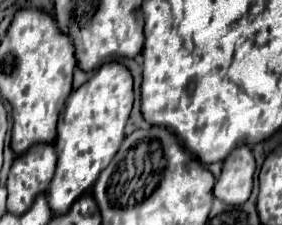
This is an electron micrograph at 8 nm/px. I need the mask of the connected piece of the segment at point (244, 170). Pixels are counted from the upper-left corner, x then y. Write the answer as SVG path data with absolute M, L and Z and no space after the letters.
M241 145L231 151L223 161L221 177L215 183L213 195L227 205L241 205L249 199L253 189L255 159L247 145Z

